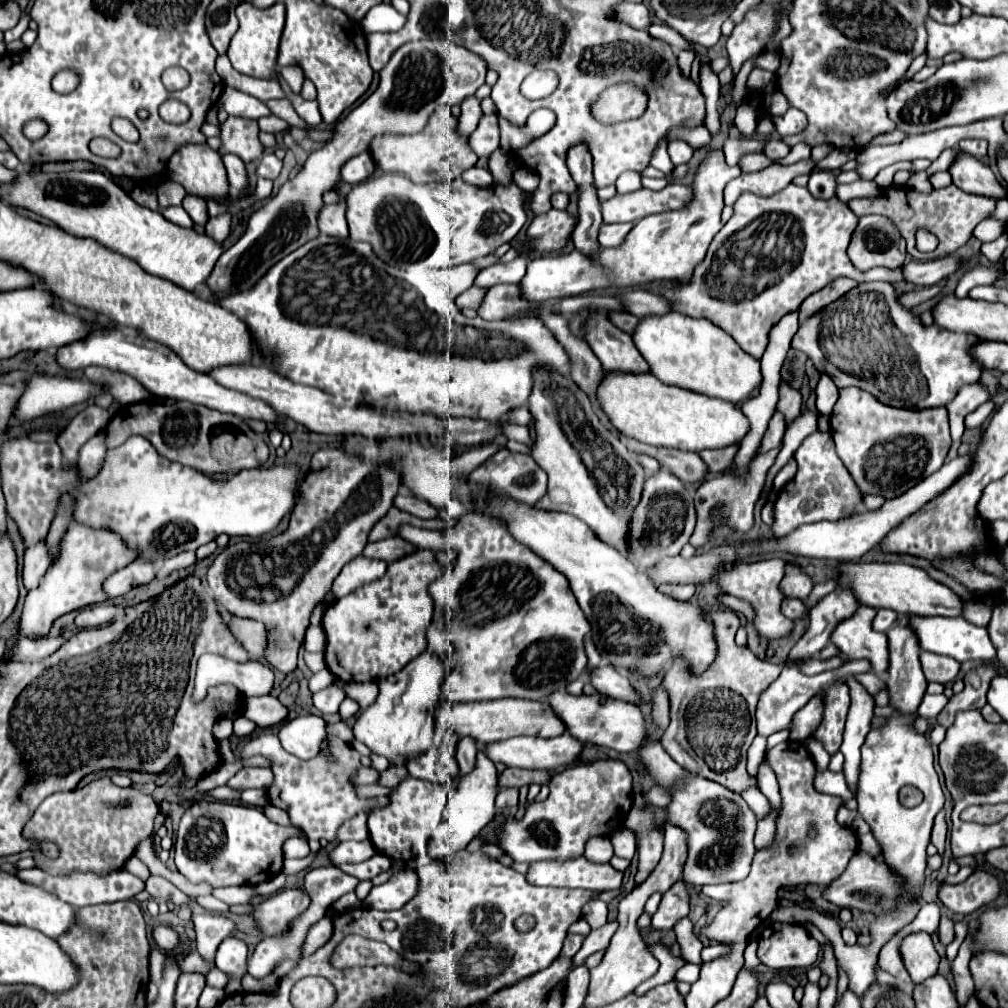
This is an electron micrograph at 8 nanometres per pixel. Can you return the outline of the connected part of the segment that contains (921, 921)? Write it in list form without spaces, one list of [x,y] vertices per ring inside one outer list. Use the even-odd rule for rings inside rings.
[[[927,903],[921,907],[917,919],[905,927],[905,931],[927,931],[927,933],[933,933],[937,927],[939,927],[939,907],[935,903]]]

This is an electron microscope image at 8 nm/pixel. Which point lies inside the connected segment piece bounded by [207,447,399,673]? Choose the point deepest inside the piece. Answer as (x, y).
(278, 581)

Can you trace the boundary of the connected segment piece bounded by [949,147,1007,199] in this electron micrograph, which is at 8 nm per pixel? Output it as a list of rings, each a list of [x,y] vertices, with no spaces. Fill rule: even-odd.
[[[959,147],[955,149],[957,149],[957,155],[949,167],[949,173],[957,187],[961,187],[967,193],[987,195],[987,197],[997,197],[997,199],[1007,195],[1007,189],[997,183],[993,171],[983,161],[961,151]]]

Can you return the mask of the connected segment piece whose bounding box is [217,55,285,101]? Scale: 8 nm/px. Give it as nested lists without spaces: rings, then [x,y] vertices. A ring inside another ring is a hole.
[[[221,55],[217,59],[217,73],[219,77],[225,81],[225,85],[249,93],[261,101],[269,101],[269,99],[281,99],[285,97],[283,89],[279,87],[279,83],[271,83],[271,79],[255,79],[255,77],[245,77],[237,71],[233,71],[229,59],[225,55]]]

